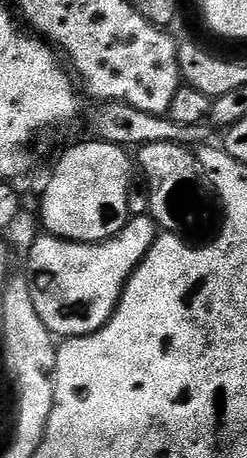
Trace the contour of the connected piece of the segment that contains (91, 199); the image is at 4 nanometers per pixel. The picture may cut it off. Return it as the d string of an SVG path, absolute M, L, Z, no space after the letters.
M101 141L92 143L76 143L56 163L56 172L48 179L44 187L44 196L40 199L40 219L44 222L43 230L49 235L57 235L60 239L68 239L72 243L105 243L107 239L113 239L122 228L127 227L130 218L128 214L128 187L134 181L134 163L128 160L129 153L123 146Z

